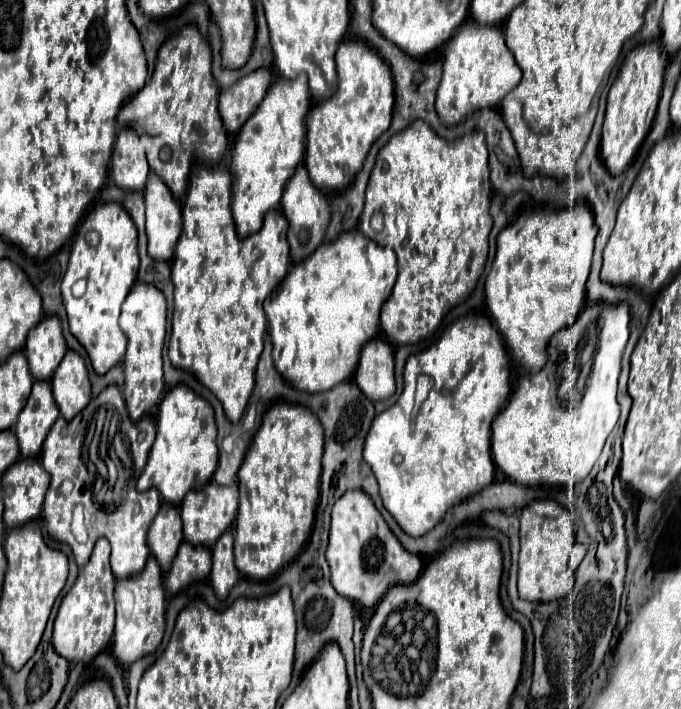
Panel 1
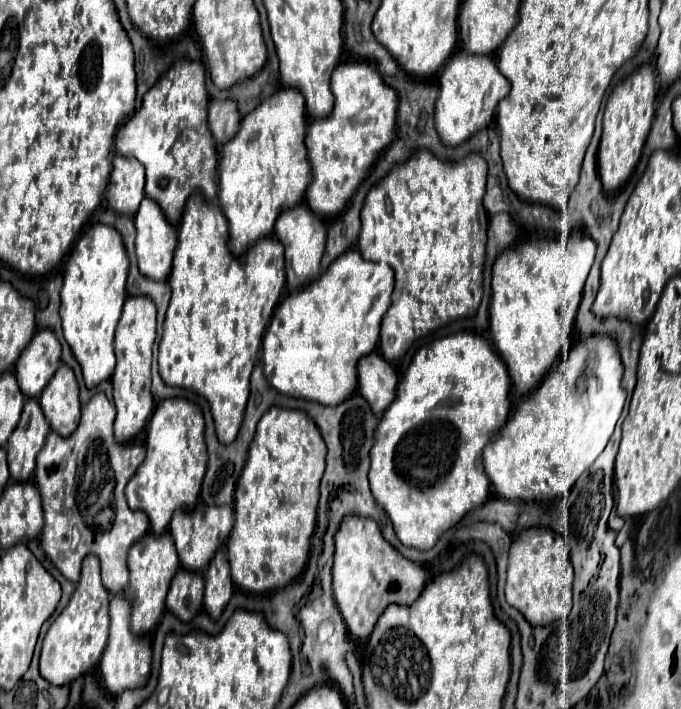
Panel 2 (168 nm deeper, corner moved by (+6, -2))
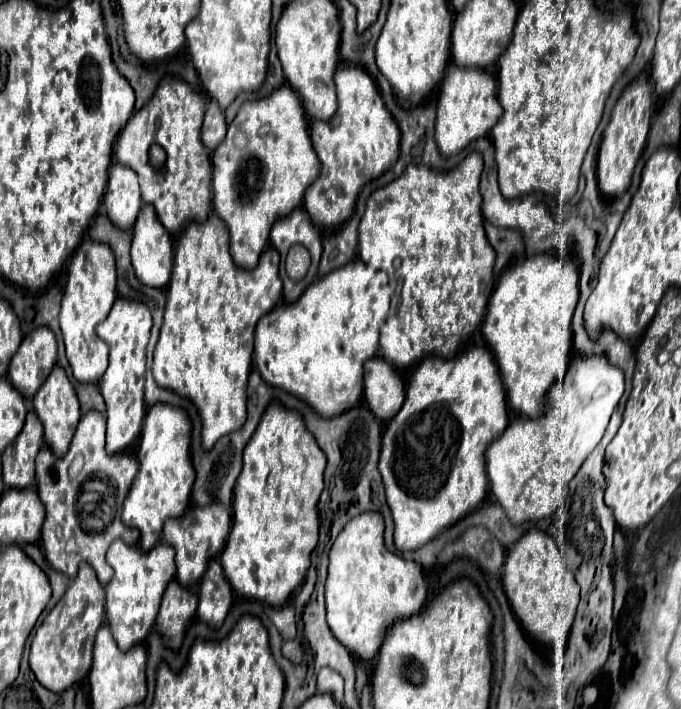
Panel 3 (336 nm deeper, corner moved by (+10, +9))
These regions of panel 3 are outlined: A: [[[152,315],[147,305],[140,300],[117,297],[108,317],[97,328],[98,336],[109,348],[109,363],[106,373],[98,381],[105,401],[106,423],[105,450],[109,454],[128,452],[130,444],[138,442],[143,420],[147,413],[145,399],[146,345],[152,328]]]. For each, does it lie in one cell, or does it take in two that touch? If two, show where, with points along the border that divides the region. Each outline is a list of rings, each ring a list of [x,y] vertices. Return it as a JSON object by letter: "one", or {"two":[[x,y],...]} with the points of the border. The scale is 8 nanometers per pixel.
{"A":"one"}

